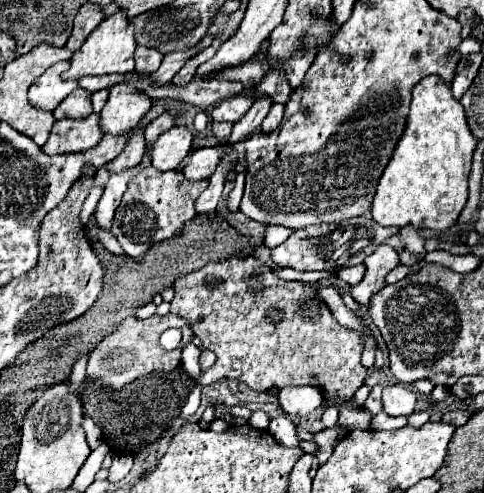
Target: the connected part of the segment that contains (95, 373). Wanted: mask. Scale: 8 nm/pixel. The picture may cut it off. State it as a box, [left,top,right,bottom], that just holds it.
[86,314,194,390]

